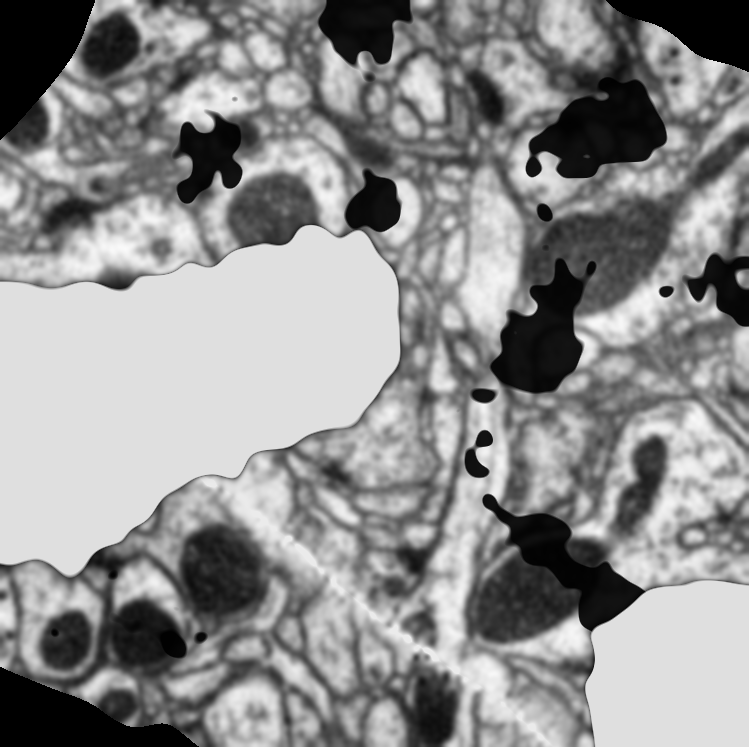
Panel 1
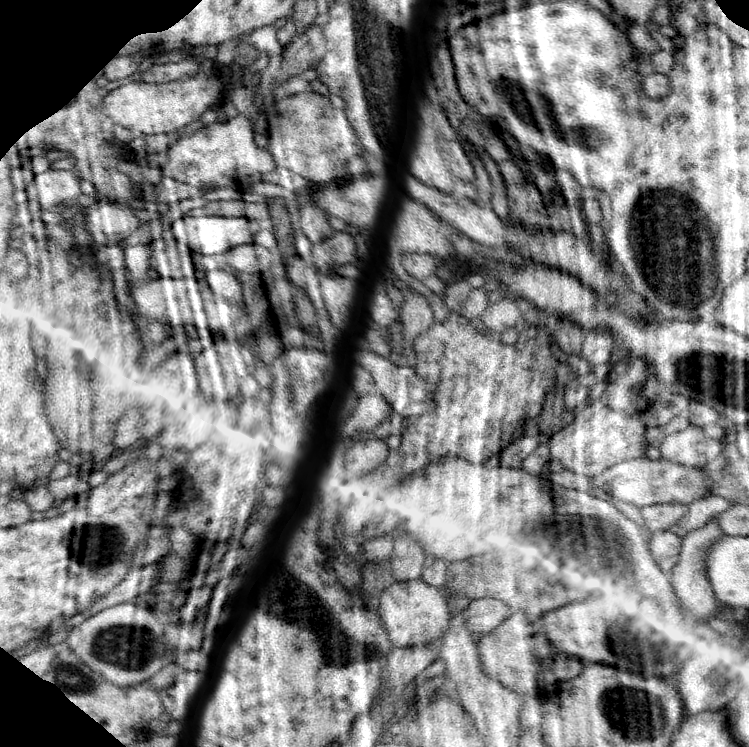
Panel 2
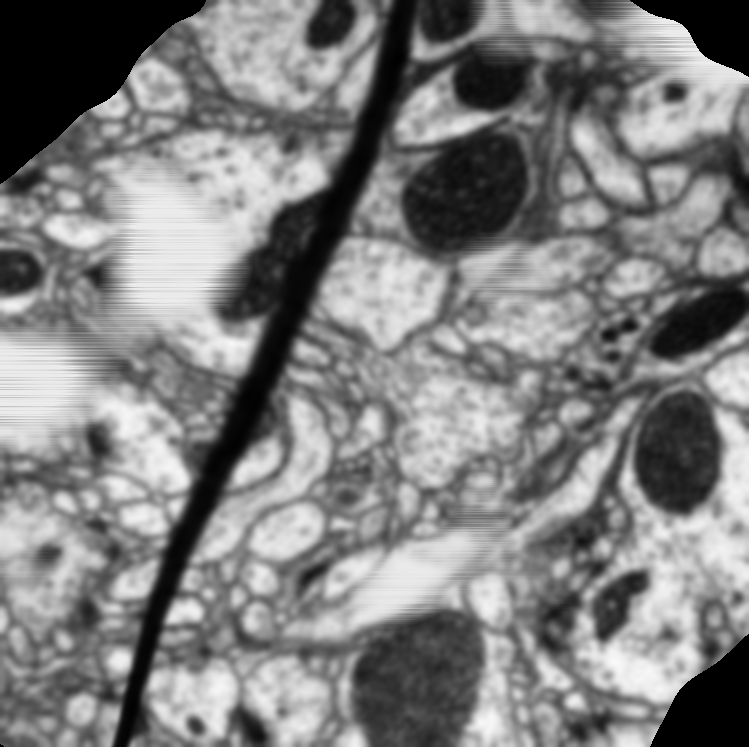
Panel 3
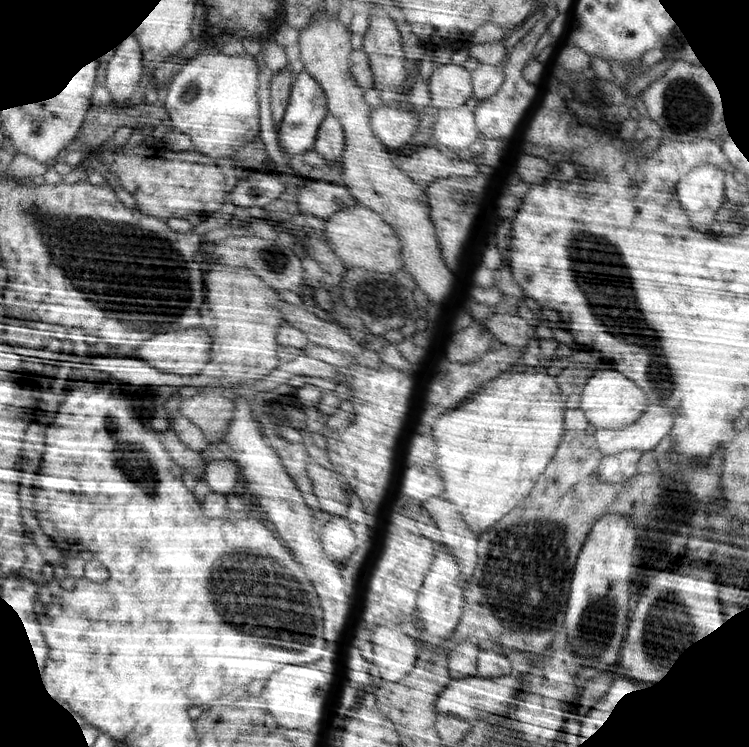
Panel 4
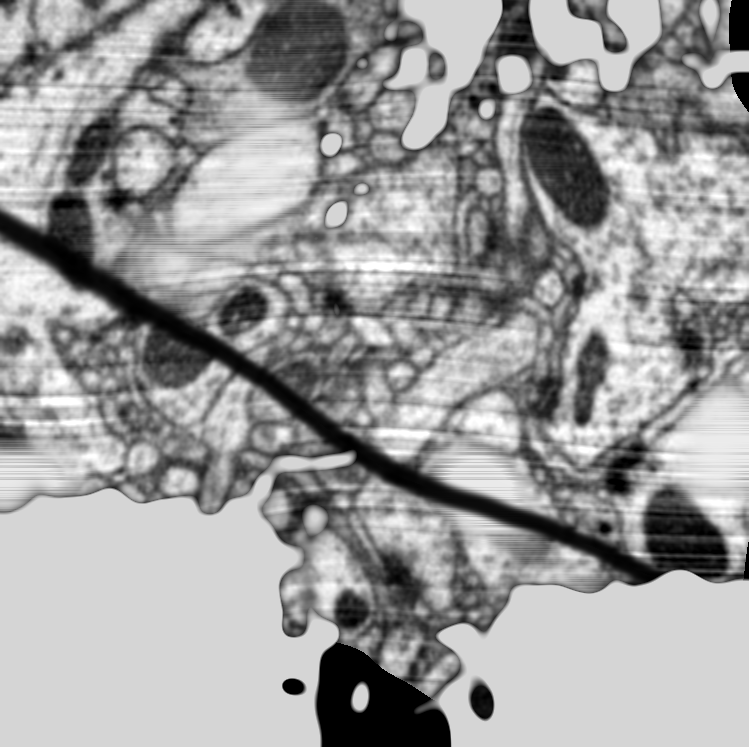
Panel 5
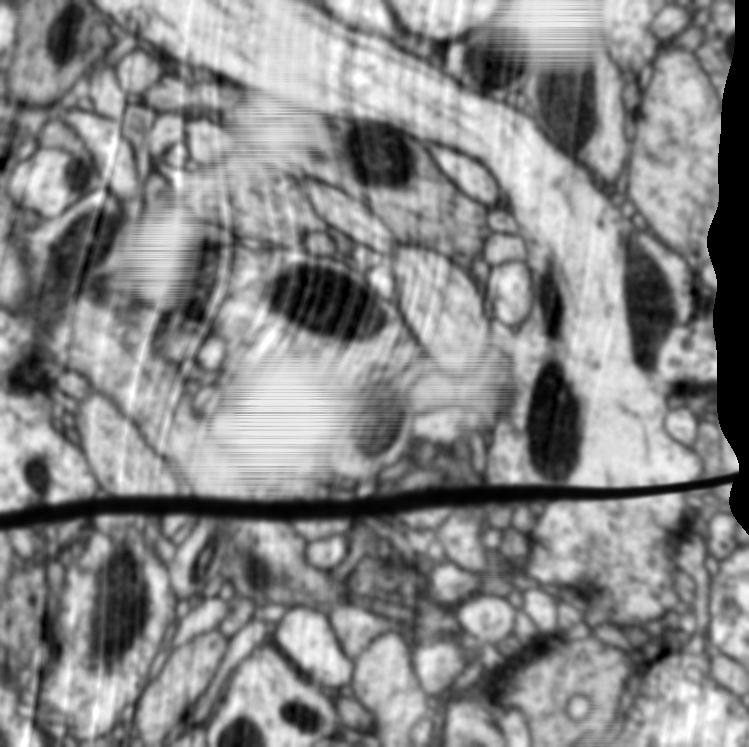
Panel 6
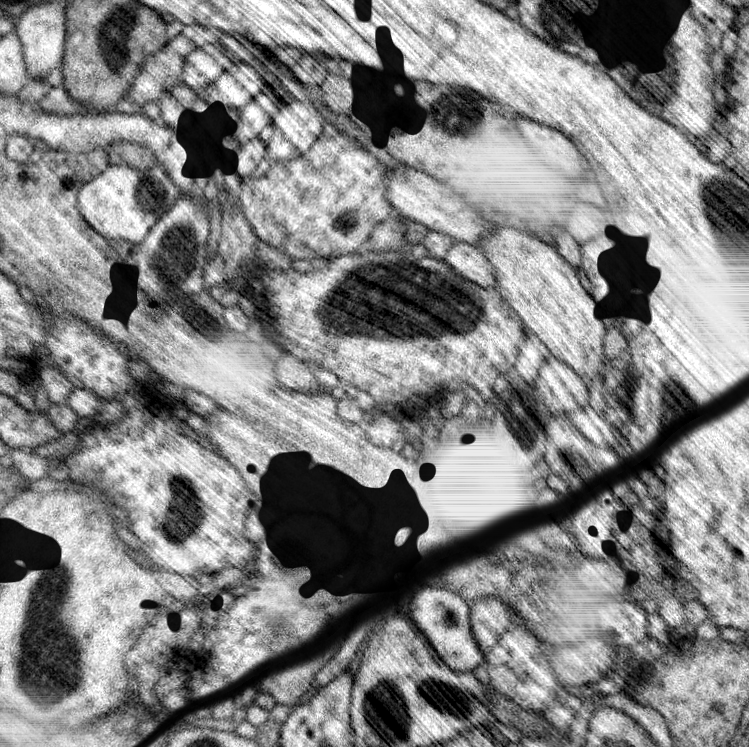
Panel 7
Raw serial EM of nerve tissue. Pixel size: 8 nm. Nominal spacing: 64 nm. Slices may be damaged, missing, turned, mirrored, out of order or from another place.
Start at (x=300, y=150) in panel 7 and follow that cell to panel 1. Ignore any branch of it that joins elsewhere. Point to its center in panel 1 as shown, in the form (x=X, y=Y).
(x=375, y=668)

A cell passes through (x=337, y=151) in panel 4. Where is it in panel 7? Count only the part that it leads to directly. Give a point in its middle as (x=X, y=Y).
(x=489, y=618)

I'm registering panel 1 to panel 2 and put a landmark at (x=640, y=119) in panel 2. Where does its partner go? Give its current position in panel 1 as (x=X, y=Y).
(x=657, y=534)

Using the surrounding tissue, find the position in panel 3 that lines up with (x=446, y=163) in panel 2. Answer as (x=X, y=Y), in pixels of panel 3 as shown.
(x=512, y=586)

